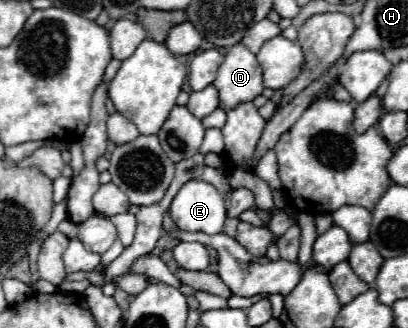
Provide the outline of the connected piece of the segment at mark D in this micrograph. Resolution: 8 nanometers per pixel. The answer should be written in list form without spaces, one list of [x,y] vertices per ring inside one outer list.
[[[241,42],[231,46],[223,64],[217,70],[213,86],[219,90],[219,106],[223,110],[255,100],[255,96],[259,96],[265,88],[257,56]]]

